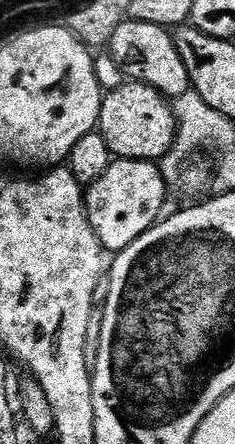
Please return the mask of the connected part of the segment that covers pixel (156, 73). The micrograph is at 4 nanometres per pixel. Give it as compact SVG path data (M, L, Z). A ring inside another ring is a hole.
M127 20L115 28L115 36L111 36L107 52L115 64L119 64L128 81L141 82L144 86L155 88L166 99L178 98L191 89L187 68L179 57L179 51L175 49L172 33L166 27Z

